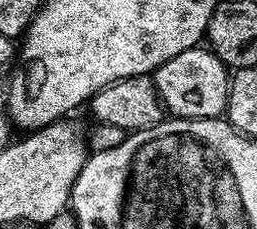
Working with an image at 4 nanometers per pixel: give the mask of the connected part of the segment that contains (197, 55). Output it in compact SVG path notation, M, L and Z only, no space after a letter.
M196 47L173 55L153 74L155 92L163 102L164 110L172 118L180 117L217 117L222 118L227 112L227 86L229 69L216 53L207 47Z

